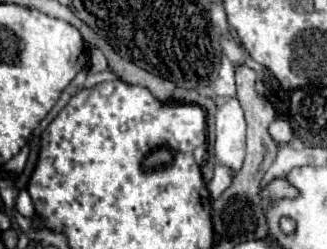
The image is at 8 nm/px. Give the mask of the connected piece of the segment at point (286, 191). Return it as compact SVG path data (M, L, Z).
M281 177L281 179L271 181L271 183L265 187L265 191L261 193L261 199L263 199L263 207L267 207L271 199L279 199L279 197L297 197L297 195L299 195L297 189L291 187L291 185Z

